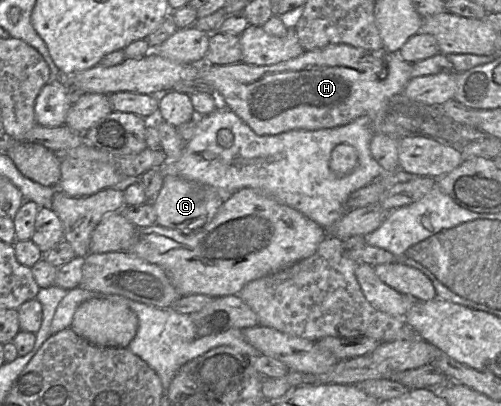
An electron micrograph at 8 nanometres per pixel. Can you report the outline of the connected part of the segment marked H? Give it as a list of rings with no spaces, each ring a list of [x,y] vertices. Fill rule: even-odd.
[[[348,44],[328,45],[324,48],[304,51],[298,57],[282,61],[273,65],[255,66],[243,62],[230,65],[215,65],[200,63],[199,79],[214,90],[218,96],[221,106],[225,106],[238,117],[240,117],[257,135],[276,135],[290,130],[319,130],[324,128],[334,128],[350,123],[354,119],[363,115],[374,115],[378,108],[390,97],[403,91],[406,84],[412,78],[412,64],[403,60],[398,53],[379,50],[368,50],[354,47]]]

